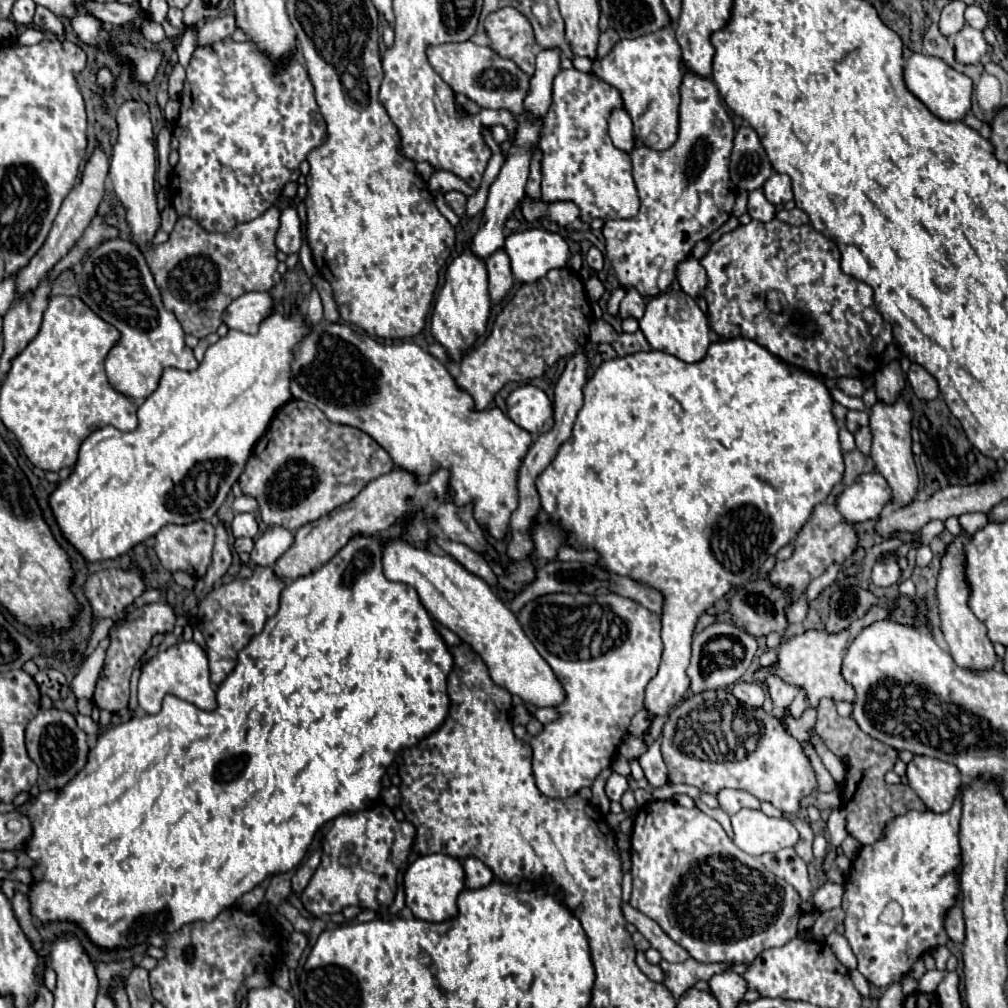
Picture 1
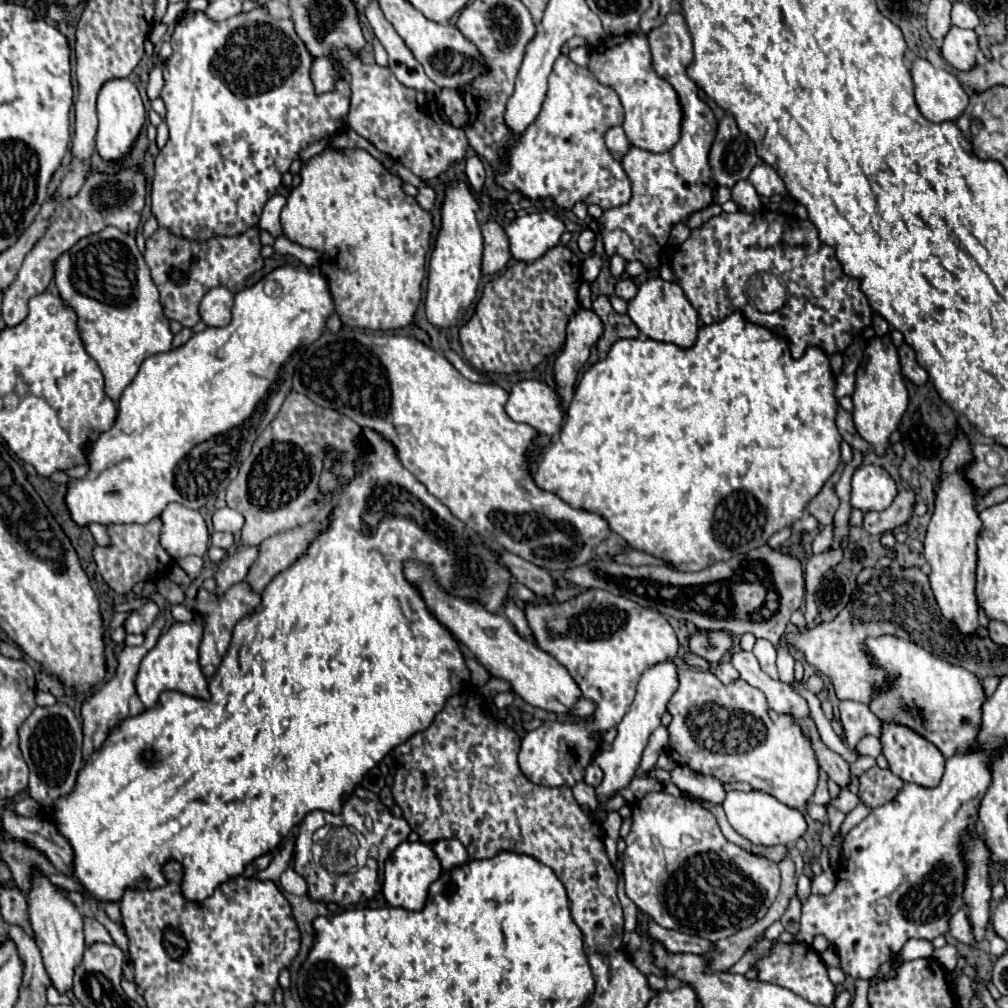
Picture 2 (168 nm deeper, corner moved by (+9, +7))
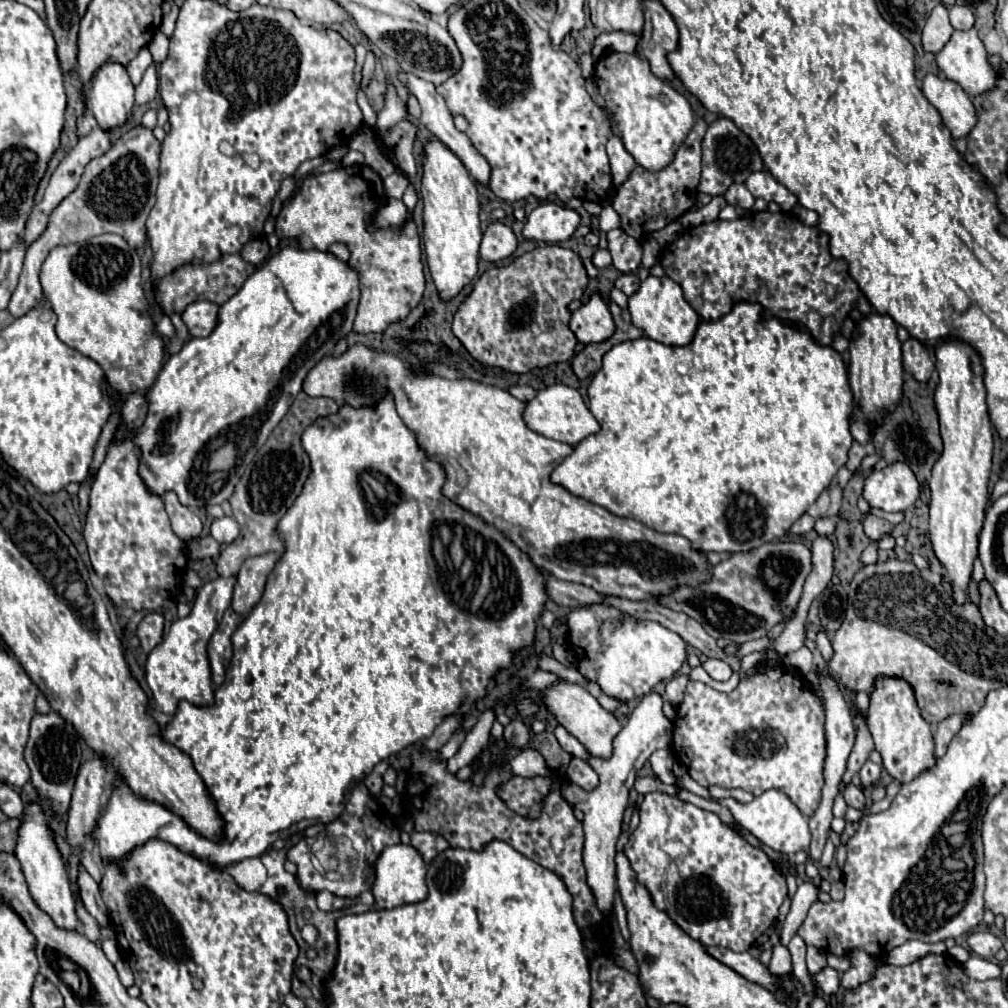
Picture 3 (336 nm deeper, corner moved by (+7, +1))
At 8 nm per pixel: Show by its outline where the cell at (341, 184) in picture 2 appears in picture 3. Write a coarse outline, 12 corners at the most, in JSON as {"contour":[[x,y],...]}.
{"contour":[[305,178],[275,220],[303,250],[349,248],[359,334],[405,320],[425,290],[417,224],[371,230],[383,178]]}

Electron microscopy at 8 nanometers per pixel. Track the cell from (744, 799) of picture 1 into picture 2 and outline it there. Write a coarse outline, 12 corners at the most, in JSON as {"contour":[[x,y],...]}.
{"contour":[[677,766],[671,782],[691,796],[721,804],[723,784],[717,778]]}

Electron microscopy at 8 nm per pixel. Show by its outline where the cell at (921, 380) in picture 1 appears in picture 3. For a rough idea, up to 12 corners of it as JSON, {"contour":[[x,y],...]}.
{"contour":[[919,340],[903,344],[903,368],[927,382],[935,368],[931,352]]}

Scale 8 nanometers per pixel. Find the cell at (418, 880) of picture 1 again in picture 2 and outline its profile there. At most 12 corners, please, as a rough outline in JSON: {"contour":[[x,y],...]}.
{"contour":[[401,842],[385,860],[389,906],[421,910],[441,864],[429,844]]}

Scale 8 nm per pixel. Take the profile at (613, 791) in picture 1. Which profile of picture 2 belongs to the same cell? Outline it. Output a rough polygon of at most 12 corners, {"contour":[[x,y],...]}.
{"contour":[[591,762],[585,768],[589,786],[599,786],[603,780],[601,768]]}

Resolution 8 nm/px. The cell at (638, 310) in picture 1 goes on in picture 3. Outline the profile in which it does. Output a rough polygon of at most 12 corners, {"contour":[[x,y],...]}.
{"contour":[[621,274],[615,286],[633,296],[639,290],[639,278],[635,274]]}

